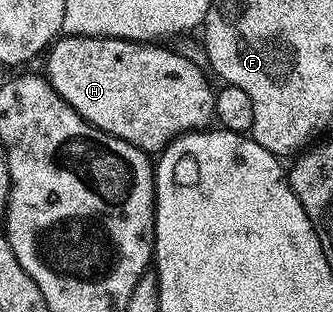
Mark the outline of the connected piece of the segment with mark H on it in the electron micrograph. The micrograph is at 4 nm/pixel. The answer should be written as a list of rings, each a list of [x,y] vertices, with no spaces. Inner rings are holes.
[[[62,36],[49,47],[45,58],[45,77],[76,113],[151,156],[182,134],[209,127],[215,121],[215,87],[210,87],[192,59],[165,50],[162,44]]]

